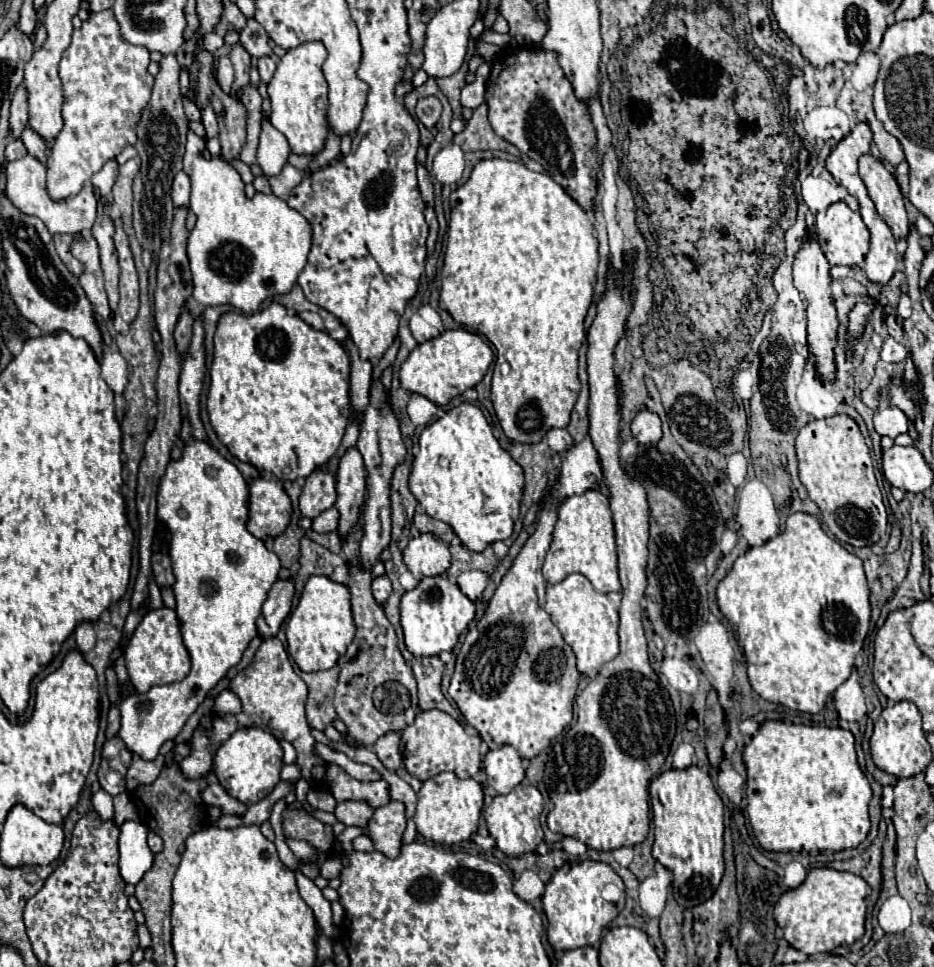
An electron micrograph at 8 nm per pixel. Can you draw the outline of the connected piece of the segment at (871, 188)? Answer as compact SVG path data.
M863 154L859 158L859 176L867 186L869 198L873 200L877 214L887 222L893 236L897 240L907 236L911 222L895 176L885 168L879 158L871 154Z

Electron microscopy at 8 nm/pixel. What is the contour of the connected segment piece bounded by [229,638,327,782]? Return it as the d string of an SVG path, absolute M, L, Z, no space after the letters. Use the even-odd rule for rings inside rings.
M265 638L253 658L253 662L239 672L229 690L235 692L243 704L243 712L251 718L255 726L263 726L281 738L285 738L297 750L297 766L301 770L301 778L315 782L325 776L327 762L315 756L315 738L311 736L311 728L305 720L305 700L307 700L307 686L295 674L289 656L279 642L279 638Z

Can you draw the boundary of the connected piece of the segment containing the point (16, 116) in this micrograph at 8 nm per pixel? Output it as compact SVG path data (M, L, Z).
M19 86L15 96L13 96L9 126L11 126L11 136L15 140L19 140L23 128L27 126L27 90L23 86Z

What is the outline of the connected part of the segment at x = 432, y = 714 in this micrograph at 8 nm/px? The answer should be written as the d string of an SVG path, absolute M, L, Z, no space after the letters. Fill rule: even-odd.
M427 710L419 712L403 732L403 764L411 776L417 780L429 780L439 772L455 772L459 778L473 778L481 768L481 738L469 736L463 726L449 714L441 710Z

